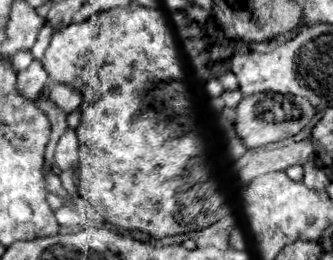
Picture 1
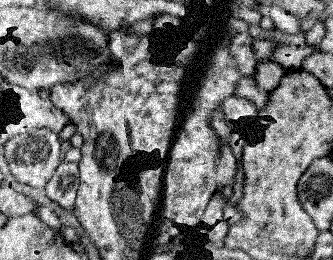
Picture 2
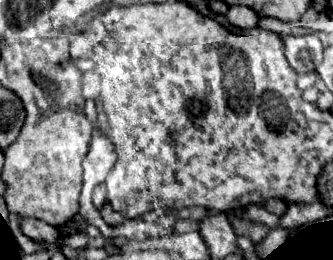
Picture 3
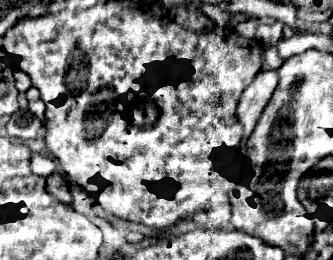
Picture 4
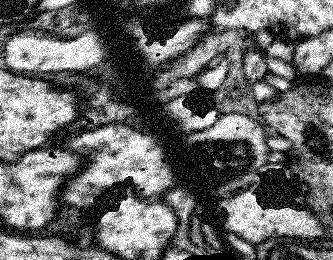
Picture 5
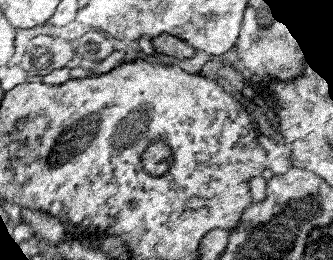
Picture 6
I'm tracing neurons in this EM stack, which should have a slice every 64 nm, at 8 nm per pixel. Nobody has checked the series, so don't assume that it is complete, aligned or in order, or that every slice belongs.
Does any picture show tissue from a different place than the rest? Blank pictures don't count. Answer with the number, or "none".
5

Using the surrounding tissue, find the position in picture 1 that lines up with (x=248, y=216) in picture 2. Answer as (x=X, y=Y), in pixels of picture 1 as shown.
(x=36, y=195)

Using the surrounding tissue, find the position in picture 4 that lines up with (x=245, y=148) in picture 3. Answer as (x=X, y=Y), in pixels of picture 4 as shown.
(x=113, y=58)

